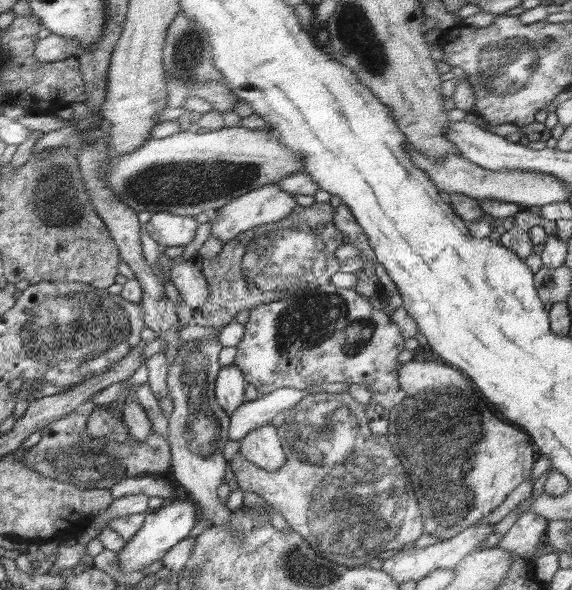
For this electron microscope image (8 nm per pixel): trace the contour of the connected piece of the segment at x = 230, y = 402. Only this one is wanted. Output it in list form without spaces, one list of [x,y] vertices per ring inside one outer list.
[[[235,364],[221,368],[218,373],[214,387],[216,402],[228,417],[245,404],[243,396],[245,396],[245,384],[248,384],[245,380],[243,370],[235,367]]]

